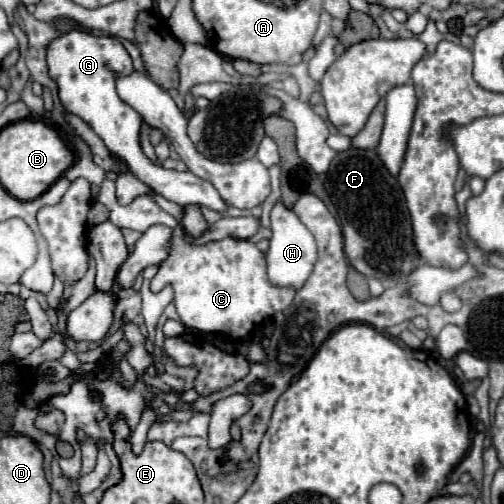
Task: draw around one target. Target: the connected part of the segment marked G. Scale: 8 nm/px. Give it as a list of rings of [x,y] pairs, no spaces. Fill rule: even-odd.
[[[75,28],[75,30],[51,40],[51,44],[47,46],[47,68],[49,68],[51,80],[59,88],[59,102],[63,104],[63,108],[67,112],[83,118],[91,126],[91,130],[105,142],[109,152],[113,156],[117,156],[121,162],[127,162],[127,170],[137,180],[141,180],[153,192],[161,194],[163,198],[175,202],[179,206],[199,204],[199,206],[209,206],[219,212],[223,212],[227,208],[227,204],[221,200],[219,192],[207,180],[201,180],[191,172],[167,170],[161,164],[157,164],[145,156],[141,142],[139,142],[139,128],[143,124],[143,118],[137,110],[133,110],[129,104],[125,104],[115,90],[117,78],[129,76],[135,70],[129,52],[117,38],[93,36],[85,30]]]

